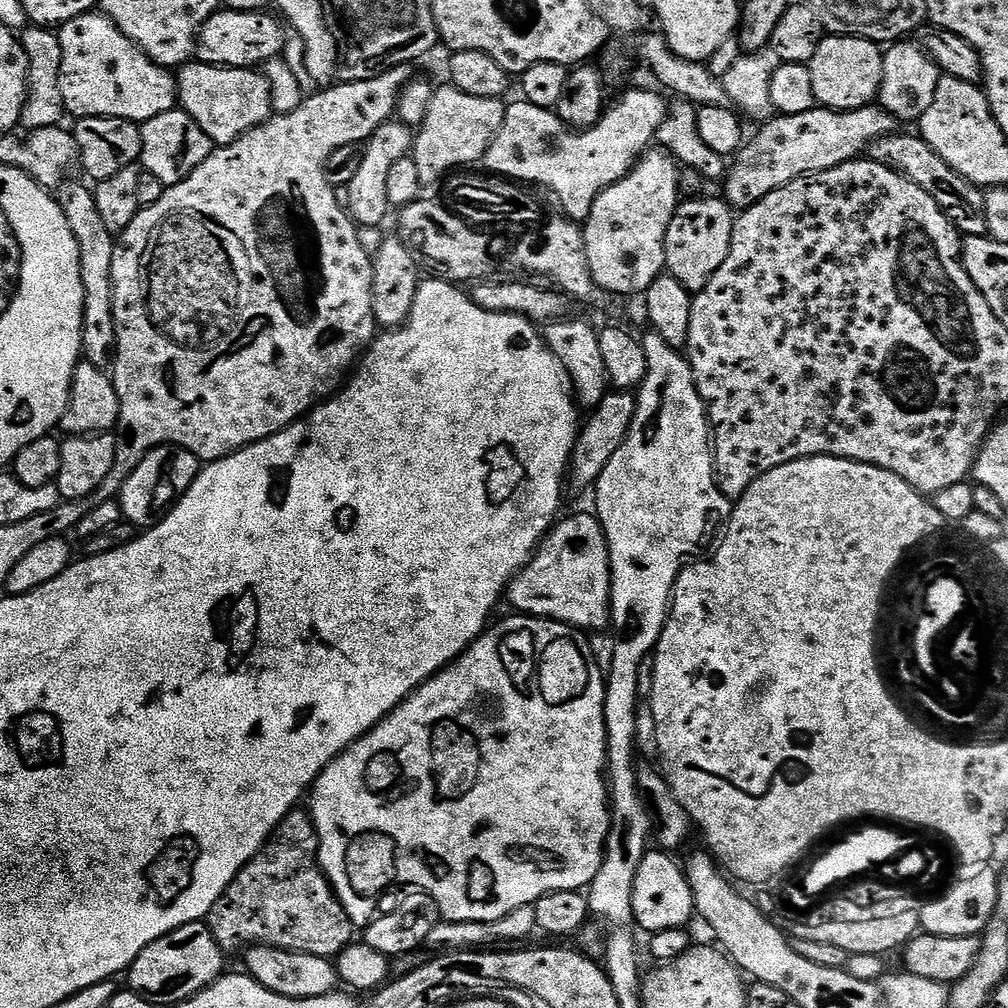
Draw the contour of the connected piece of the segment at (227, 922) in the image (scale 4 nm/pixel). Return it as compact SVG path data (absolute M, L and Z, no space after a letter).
M294 810L277 827L272 836L264 843L260 853L230 882L230 886L214 902L206 917L208 929L223 948L232 954L240 947L266 944L270 948L281 948L287 952L301 952L335 958L343 948L353 943L354 925L346 914L336 891L332 889L324 871L320 869L320 839L311 815L307 811Z

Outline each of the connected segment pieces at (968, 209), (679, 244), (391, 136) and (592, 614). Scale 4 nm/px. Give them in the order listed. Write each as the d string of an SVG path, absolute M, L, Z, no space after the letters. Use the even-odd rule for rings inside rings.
M897 130L892 135L883 136L873 142L866 156L867 159L887 168L893 168L894 171L902 173L910 182L922 186L922 190L926 190L926 194L930 194L930 198L938 202L938 206L943 208L945 214L950 217L952 223L964 236L988 235L984 192L966 178L962 178L958 170L950 170L950 166L946 166L946 162L942 162L942 158L934 154L934 150L919 134L907 136L903 130Z
M688 198L677 207L666 230L664 243L664 267L667 275L682 282L682 286L686 286L686 290L693 294L701 292L710 278L718 274L718 266L722 266L722 262L726 262L726 254L730 254L732 241L733 209L723 199L704 199Z
M393 118L382 125L379 130L363 145L364 157L362 166L358 166L354 178L346 185L348 203L346 211L361 228L380 228L383 220L390 213L390 205L386 198L386 182L394 162L405 159L414 147L413 129L401 124Z
M591 511L566 516L553 524L535 556L512 579L506 600L525 616L557 620L581 630L607 629L612 619L612 567L604 527Z

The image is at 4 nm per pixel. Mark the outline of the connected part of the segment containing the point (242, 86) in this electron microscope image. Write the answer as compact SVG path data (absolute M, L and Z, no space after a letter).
M189 62L175 73L175 78L179 107L202 126L213 145L233 144L242 134L273 115L271 83L263 71Z

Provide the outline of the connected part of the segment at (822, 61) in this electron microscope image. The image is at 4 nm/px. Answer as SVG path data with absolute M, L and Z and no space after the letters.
M825 35L810 65L817 105L836 112L849 112L873 103L880 94L883 65L881 45L853 36Z

